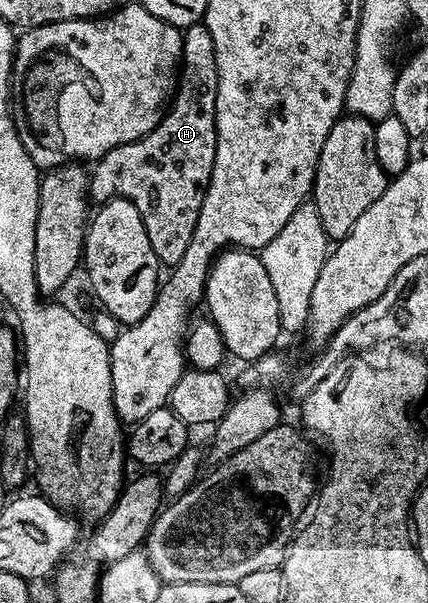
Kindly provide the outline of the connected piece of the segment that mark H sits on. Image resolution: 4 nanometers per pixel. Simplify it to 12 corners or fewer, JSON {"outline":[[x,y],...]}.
{"outline":[[182,30],[162,123],[93,163],[89,197],[127,198],[180,264],[216,160],[216,48]]}

